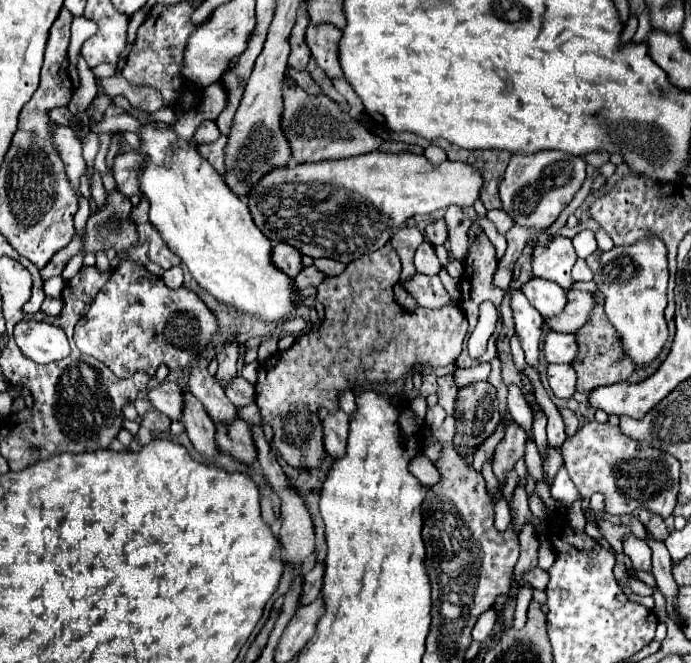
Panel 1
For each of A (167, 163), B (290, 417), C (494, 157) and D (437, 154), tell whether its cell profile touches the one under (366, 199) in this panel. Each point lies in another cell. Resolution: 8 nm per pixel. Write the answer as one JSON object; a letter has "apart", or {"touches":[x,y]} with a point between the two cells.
{"A":{"touches":[257,223]},"B":{"touches":[368,253]},"C":{"touches":[471,167]},"D":{"touches":[432,161]}}

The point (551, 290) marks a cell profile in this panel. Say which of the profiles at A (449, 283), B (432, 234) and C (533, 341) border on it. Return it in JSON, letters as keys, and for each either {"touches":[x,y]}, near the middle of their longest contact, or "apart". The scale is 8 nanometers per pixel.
{"A":"apart","B":"apart","C":{"touches":[531,304]}}

